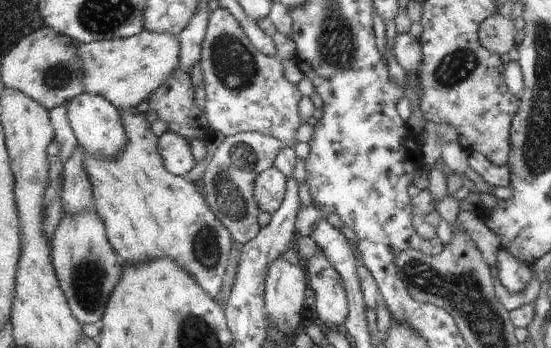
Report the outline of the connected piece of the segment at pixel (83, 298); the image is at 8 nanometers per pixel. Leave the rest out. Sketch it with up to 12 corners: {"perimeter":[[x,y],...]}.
{"perimeter":[[97,212],[63,215],[53,263],[74,316],[103,327],[124,260]]}

